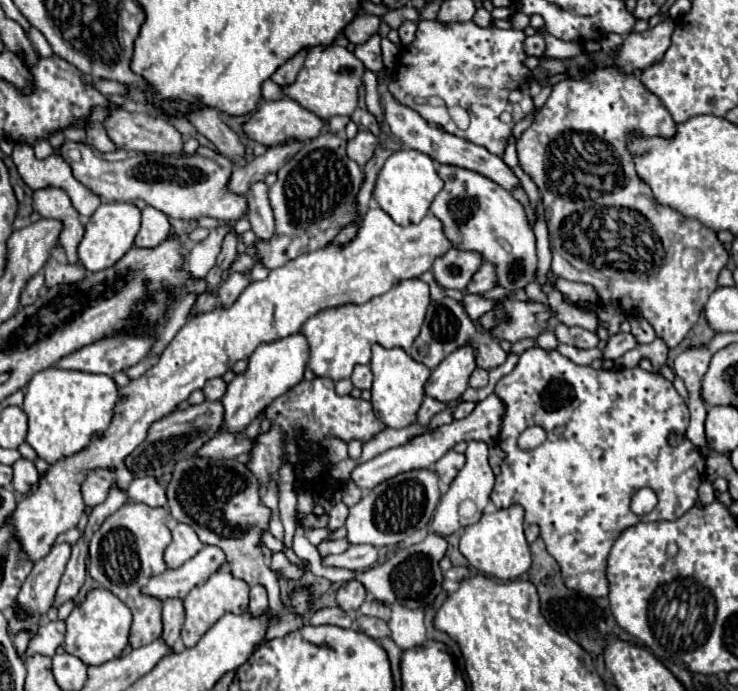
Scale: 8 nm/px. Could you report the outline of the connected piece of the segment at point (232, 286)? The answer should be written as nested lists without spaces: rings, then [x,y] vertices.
[[[234,273],[234,275],[230,275],[230,279],[220,287],[220,301],[222,301],[222,305],[224,307],[228,307],[228,305],[232,305],[234,301],[236,301],[236,297],[248,287],[248,283],[250,283],[250,277],[248,275],[244,275],[244,273]]]

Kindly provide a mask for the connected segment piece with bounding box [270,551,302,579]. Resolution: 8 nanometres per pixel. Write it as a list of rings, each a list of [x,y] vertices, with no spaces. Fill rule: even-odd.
[[[280,551],[280,553],[274,553],[274,555],[272,555],[270,567],[272,567],[274,571],[278,571],[278,573],[280,573],[282,577],[286,577],[286,579],[300,579],[300,575],[302,575],[302,569],[300,569],[300,567],[296,567],[294,563],[290,563],[290,561],[286,559],[284,551]]]

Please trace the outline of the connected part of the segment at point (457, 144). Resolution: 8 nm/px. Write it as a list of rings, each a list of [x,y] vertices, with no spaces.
[[[390,91],[384,93],[384,119],[386,119],[386,125],[390,127],[390,131],[392,131],[406,147],[430,155],[436,163],[448,163],[448,165],[458,165],[458,167],[464,167],[464,169],[478,171],[478,173],[482,173],[484,177],[496,181],[498,185],[502,185],[502,187],[508,189],[508,191],[520,187],[520,179],[518,179],[518,177],[514,175],[514,171],[502,161],[502,157],[492,155],[488,149],[478,147],[478,145],[472,143],[472,141],[466,141],[466,139],[456,137],[456,135],[452,135],[452,133],[446,133],[446,131],[440,129],[440,127],[428,125],[420,115],[416,115],[416,111],[412,111],[410,107],[404,107],[402,103],[398,103]]]

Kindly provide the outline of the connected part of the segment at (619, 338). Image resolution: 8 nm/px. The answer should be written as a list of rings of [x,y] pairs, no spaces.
[[[616,333],[616,335],[610,337],[610,341],[608,341],[606,349],[604,349],[602,359],[610,359],[610,361],[614,361],[614,359],[622,357],[626,351],[634,349],[636,345],[638,345],[638,343],[636,343],[636,339],[634,339],[630,333]]]

